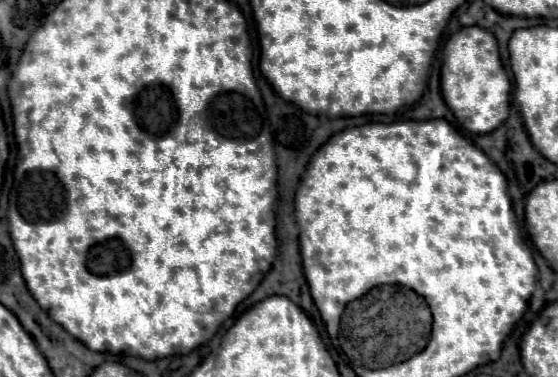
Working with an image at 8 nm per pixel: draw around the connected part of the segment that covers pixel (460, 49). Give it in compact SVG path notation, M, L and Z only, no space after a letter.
M480 26L458 30L444 46L442 96L468 132L488 134L496 130L510 112L510 80L500 62L498 44L492 32Z

